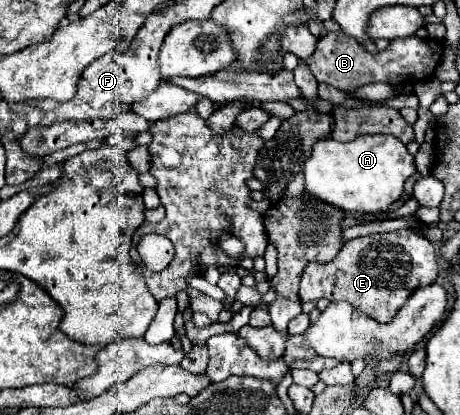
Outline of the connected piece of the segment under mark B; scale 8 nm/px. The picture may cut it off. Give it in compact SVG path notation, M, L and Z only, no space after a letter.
M330 32L318 40L316 52L306 62L318 82L330 84L342 92L354 92L360 86L366 86L372 82L386 82L394 86L400 82L428 80L434 76L438 60L440 60L440 52L430 48L430 44L426 40L420 40L418 36L396 38L388 44L386 50L368 52L354 38L348 38L342 32Z

